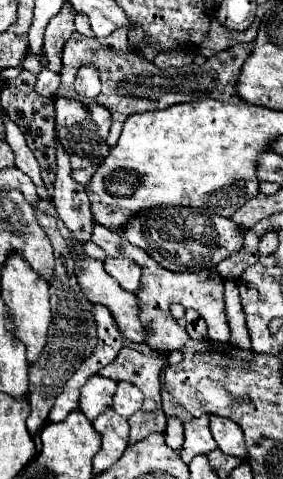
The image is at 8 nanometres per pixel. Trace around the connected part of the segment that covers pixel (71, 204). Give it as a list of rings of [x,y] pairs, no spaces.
[[[55,138],[57,148],[57,172],[55,172],[55,190],[53,190],[53,204],[57,206],[59,218],[67,224],[73,232],[75,240],[87,242],[93,232],[93,212],[89,206],[87,190],[83,184],[75,182],[71,176],[69,154]]]

